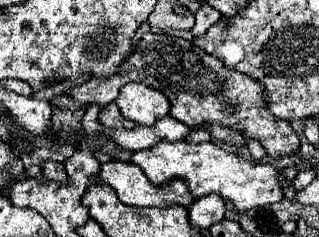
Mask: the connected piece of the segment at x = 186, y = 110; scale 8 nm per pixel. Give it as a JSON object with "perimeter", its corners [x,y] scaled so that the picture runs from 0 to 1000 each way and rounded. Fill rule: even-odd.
{"perimeter":[[[517,139],[448,148],[423,215],[373,283],[367,316],[335,333],[279,333],[279,350],[266,342],[216,376],[216,392],[172,401],[160,443],[197,468],[248,468],[273,460],[279,443],[323,451],[354,435],[386,359],[411,342],[498,376],[536,435],[536,494],[599,544],[643,544],[643,527],[655,527],[655,561],[724,620],[768,620],[781,586],[799,586],[856,671],[937,646],[944,595],[931,561],[918,553],[912,519],[850,485],[837,460],[824,359],[806,333],[724,300],[699,274],[699,257],[636,224],[636,207],[611,198],[599,173]]]}

